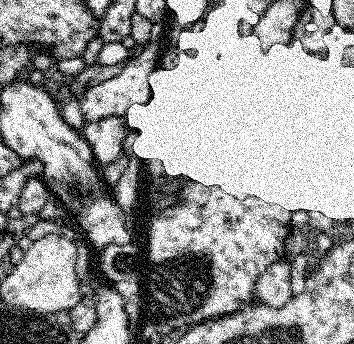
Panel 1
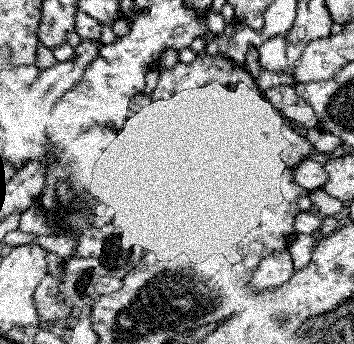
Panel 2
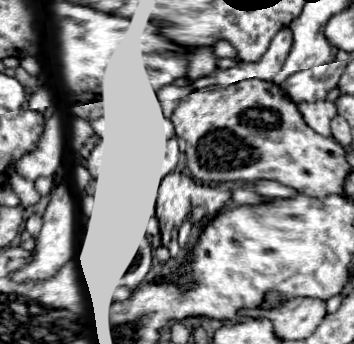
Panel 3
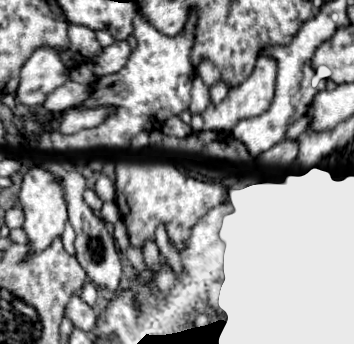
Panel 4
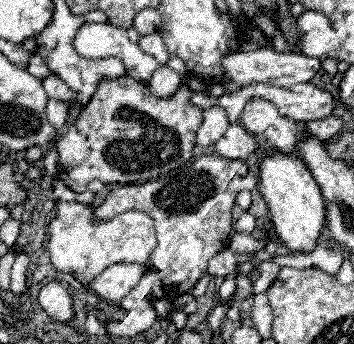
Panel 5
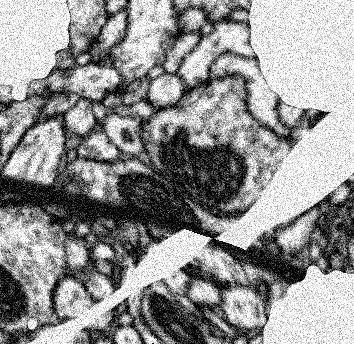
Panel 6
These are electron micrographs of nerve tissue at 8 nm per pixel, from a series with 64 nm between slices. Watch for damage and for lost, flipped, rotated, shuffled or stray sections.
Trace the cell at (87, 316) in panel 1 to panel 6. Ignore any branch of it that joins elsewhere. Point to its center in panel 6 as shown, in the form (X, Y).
(101, 288)

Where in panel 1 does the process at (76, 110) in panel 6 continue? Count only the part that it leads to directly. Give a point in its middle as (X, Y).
(107, 136)

